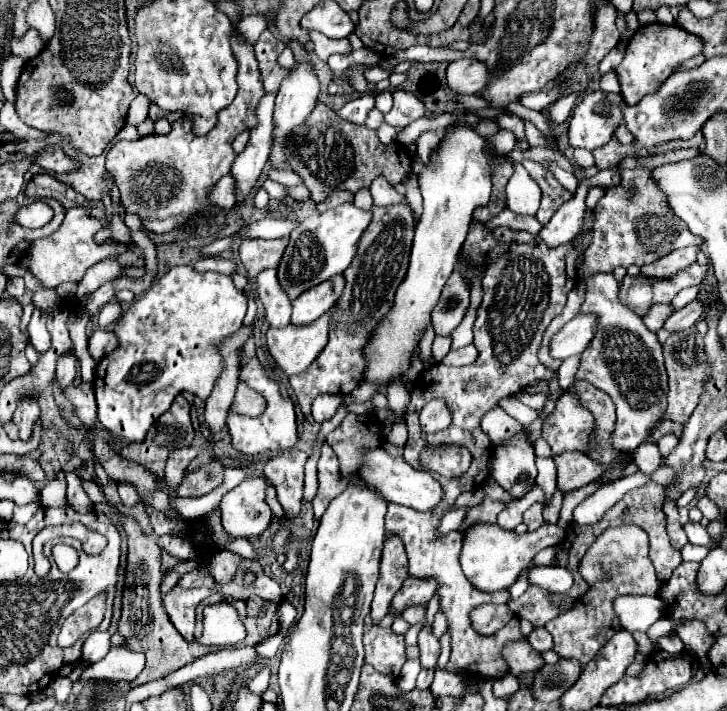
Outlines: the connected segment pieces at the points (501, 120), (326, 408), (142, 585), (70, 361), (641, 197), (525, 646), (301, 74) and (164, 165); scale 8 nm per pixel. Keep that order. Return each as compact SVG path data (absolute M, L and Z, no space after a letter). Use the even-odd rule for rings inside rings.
M502 112L498 118L496 118L498 126L500 128L508 128L516 134L516 138L522 138L524 136L524 122L520 118L516 118L514 114L508 114L508 112Z
M318 396L316 400L314 400L314 404L312 404L312 418L320 424L320 422L326 422L326 420L330 420L336 412L338 412L338 408L340 408L340 404L342 404L342 398L340 396Z
M120 514L120 520L128 534L128 566L126 566L126 586L124 586L122 618L118 624L118 632L126 638L126 644L130 650L142 650L146 654L146 666L134 682L130 682L130 684L116 682L116 686L134 688L134 686L146 684L150 680L164 678L166 674L194 662L196 658L208 654L206 652L208 648L204 648L196 640L192 640L192 642L184 640L180 636L180 632L176 632L176 628L172 626L172 622L160 602L160 580L162 580L160 550L154 540L150 540L148 536L142 534L142 528L136 524L134 518Z
M66 354L66 356L58 358L56 382L58 382L60 390L66 390L74 382L74 378L76 378L76 366L78 366L76 354Z
M636 168L636 170L624 170L620 172L622 182L616 188L608 188L604 198L596 204L594 208L594 228L592 228L592 244L586 248L584 252L584 278L596 274L596 272L612 272L618 266L644 266L644 264L652 264L658 258L666 256L672 250L678 248L686 248L686 246L702 246L704 240L700 240L698 236L694 236L686 224L682 220L678 220L672 210L666 204L666 198L662 196L662 192L656 188L656 184L650 178L650 172L646 168Z
M526 640L510 644L504 650L504 656L506 656L514 676L518 676L522 672L538 672L538 668L542 668L546 664L544 658L536 650L532 650L532 646Z
M296 62L294 68L284 78L284 84L280 84L280 90L276 94L276 110L274 110L276 138L274 138L270 158L268 158L272 168L288 168L288 162L286 162L288 156L286 156L284 140L292 132L292 128L302 124L308 118L308 114L314 110L316 100L318 100L318 92L320 92L320 82L318 82L318 76L316 76L316 68L310 62Z
M232 30L230 40L234 56L238 60L238 94L234 102L228 108L224 108L224 112L220 112L216 128L212 128L212 132L196 136L192 132L192 120L184 116L172 122L172 130L164 136L150 134L134 142L122 140L116 142L106 154L106 170L120 188L122 204L126 202L124 198L138 196L142 200L142 218L146 220L144 228L156 234L166 234L178 226L188 224L194 216L208 214L208 194L222 176L230 174L232 162L236 158L230 146L232 140L240 132L246 132L256 125L254 108L258 100L264 96L260 70L252 46L236 30Z

